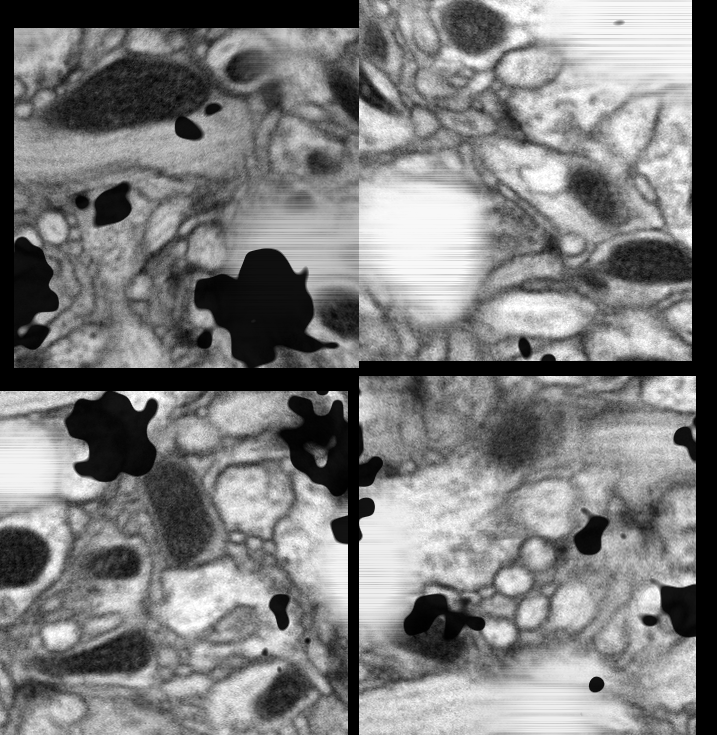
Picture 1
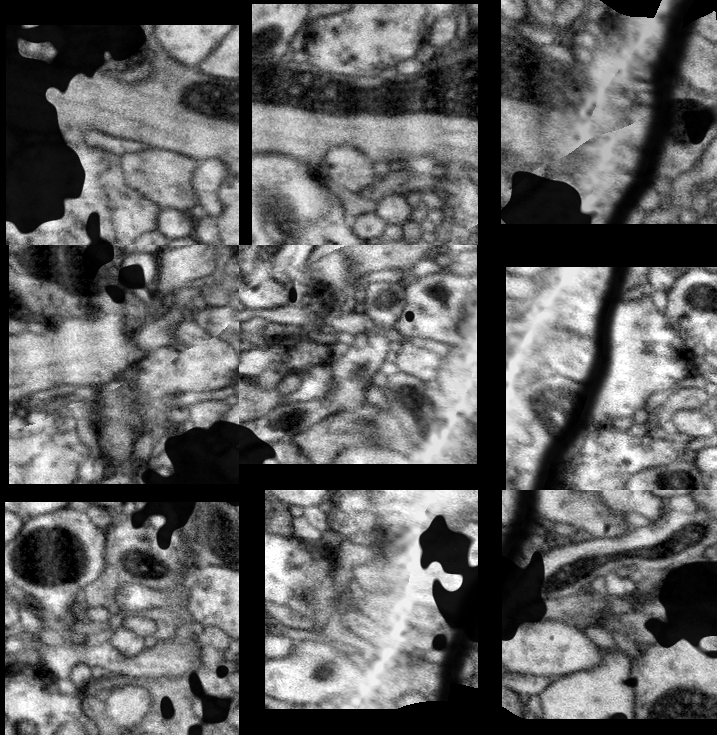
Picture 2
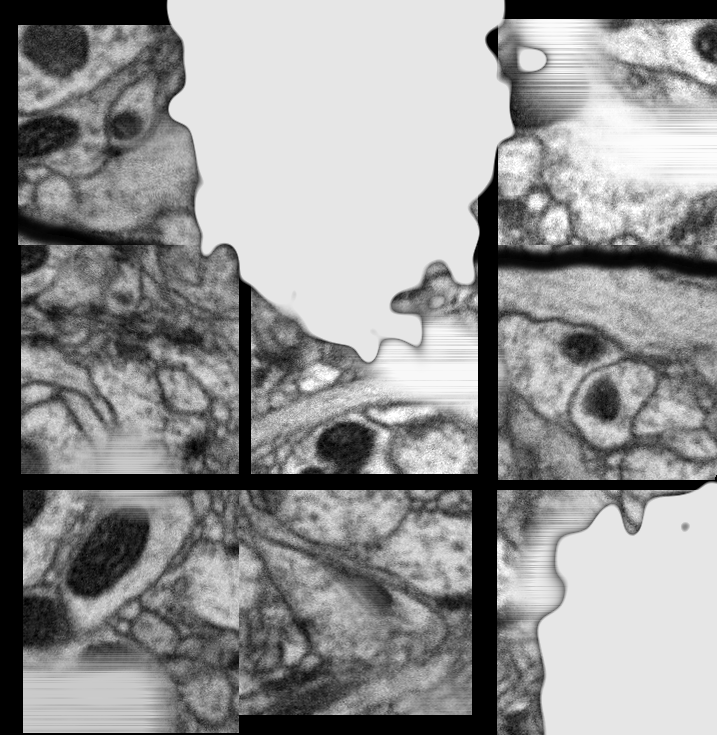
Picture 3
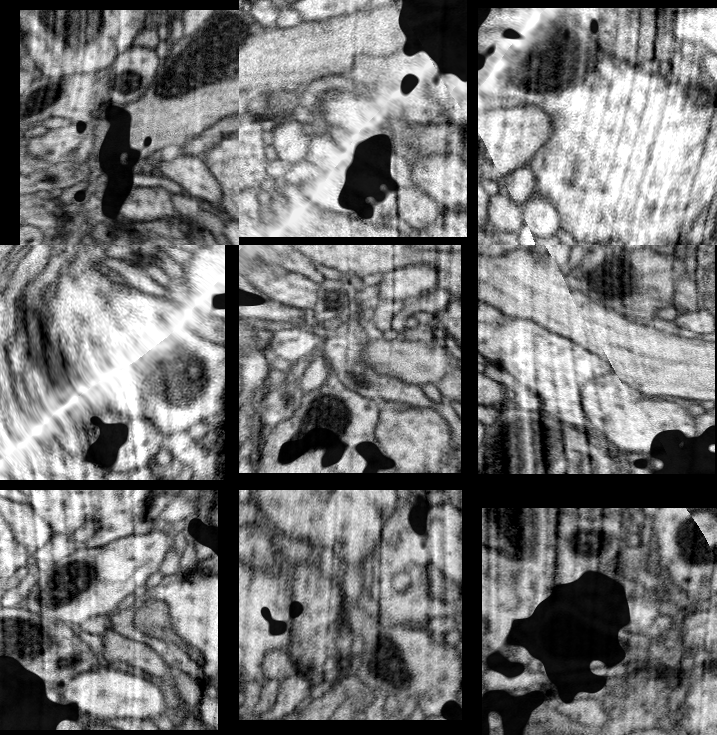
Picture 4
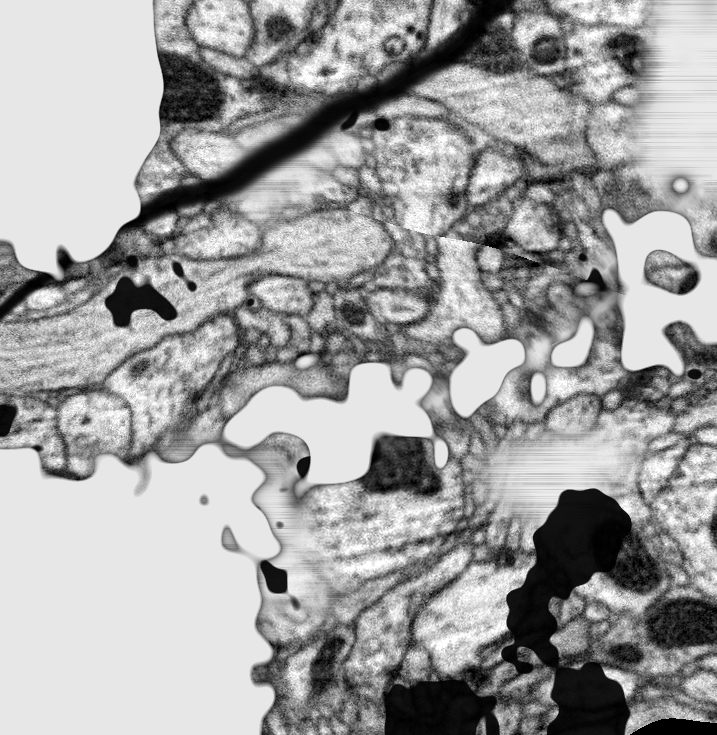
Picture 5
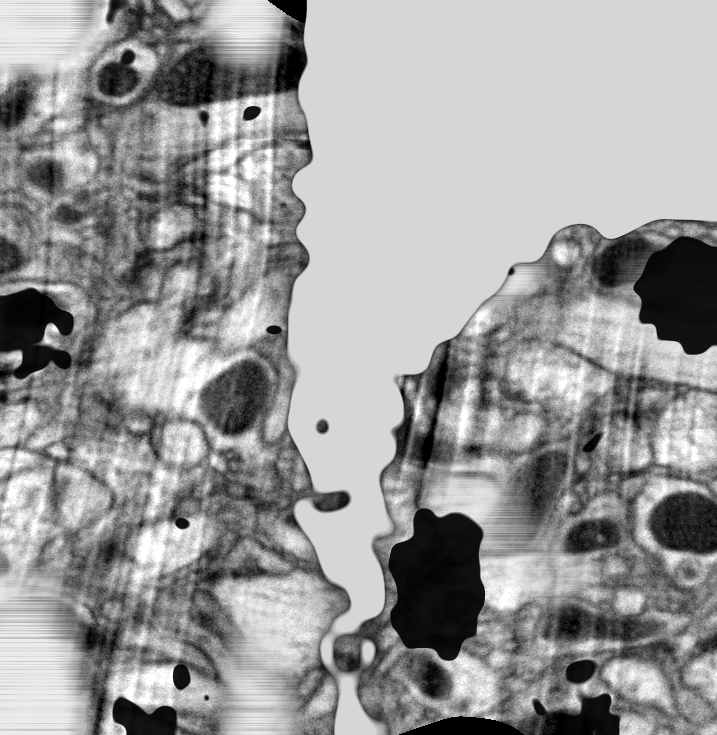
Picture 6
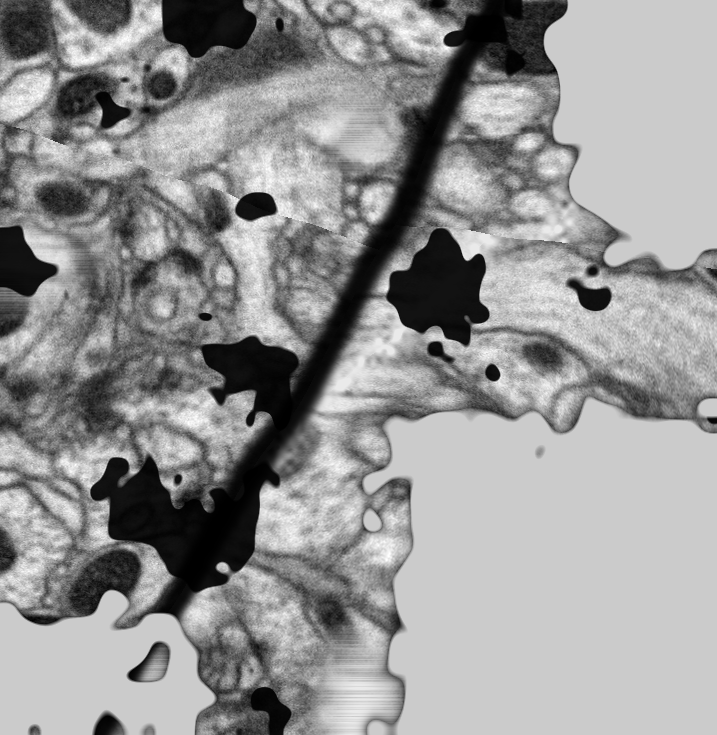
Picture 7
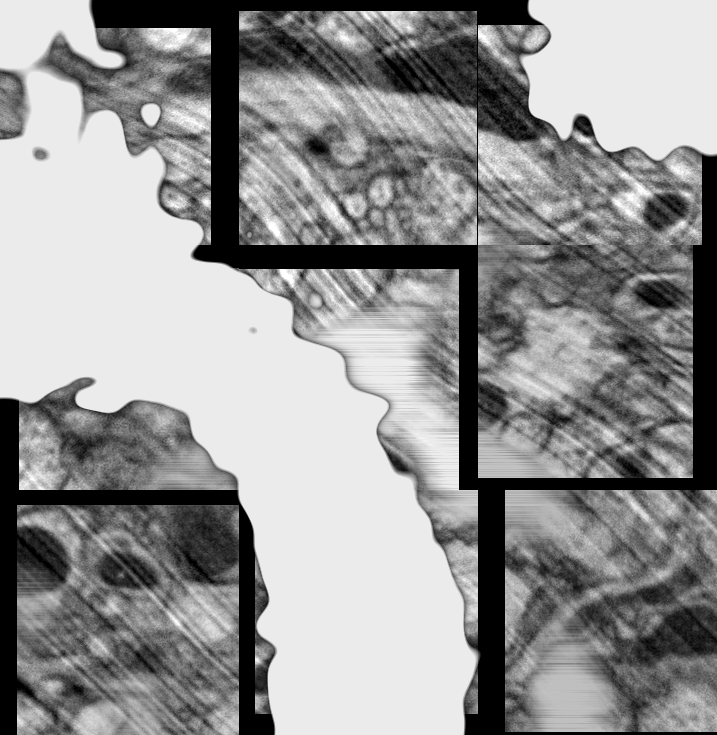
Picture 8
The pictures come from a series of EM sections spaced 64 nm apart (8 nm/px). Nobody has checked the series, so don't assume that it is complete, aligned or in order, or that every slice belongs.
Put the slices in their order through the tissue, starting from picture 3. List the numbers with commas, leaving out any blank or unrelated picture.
3, 7, 5, 4, 1, 6, 8, 2

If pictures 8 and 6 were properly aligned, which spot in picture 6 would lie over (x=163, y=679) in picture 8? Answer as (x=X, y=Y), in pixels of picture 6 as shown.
(x=555, y=640)

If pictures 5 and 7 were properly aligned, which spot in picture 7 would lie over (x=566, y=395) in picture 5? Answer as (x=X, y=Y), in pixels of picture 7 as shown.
(x=179, y=429)

